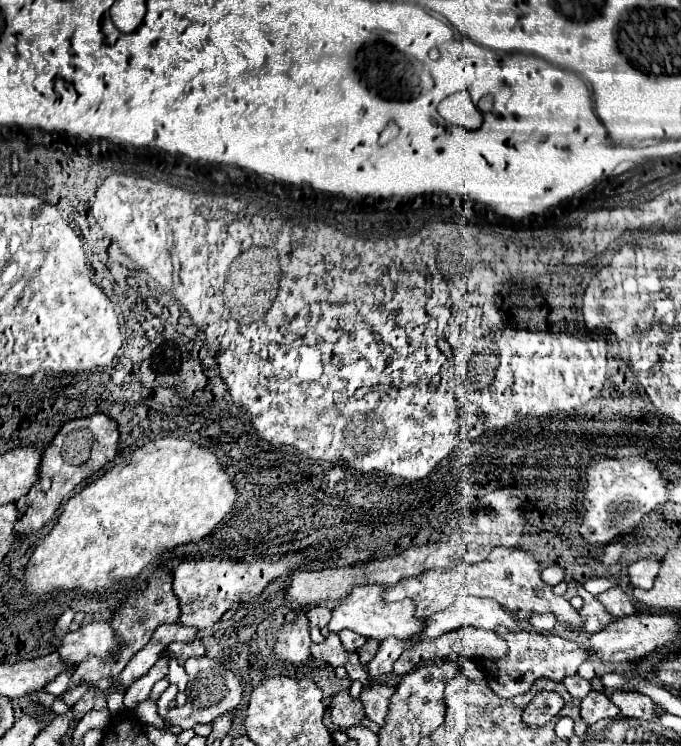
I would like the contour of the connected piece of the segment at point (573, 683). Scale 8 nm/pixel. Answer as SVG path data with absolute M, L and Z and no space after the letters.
M574 675L574 677L568 677L568 679L566 679L566 689L568 689L568 693L570 693L572 697L582 699L582 697L586 697L586 693L588 693L592 687L590 687L588 681L584 681L584 679L580 679L578 675Z

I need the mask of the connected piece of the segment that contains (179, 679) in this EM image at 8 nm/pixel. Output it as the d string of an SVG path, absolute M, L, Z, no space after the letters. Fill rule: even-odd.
M164 649L162 657L168 659L168 675L166 675L166 679L168 679L172 685L176 685L178 691L184 691L184 689L186 689L186 671L184 671L184 667L178 663L176 655L170 653L168 649Z

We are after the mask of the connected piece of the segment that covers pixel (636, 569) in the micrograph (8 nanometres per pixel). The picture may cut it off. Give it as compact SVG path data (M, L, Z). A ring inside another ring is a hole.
M640 559L640 561L632 563L628 567L628 577L630 577L632 587L650 591L652 585L654 585L654 579L658 575L658 569L660 569L660 563L648 561L648 559Z

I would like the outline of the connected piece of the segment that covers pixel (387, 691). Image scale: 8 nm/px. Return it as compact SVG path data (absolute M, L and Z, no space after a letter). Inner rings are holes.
M374 685L374 687L368 687L362 691L360 695L360 701L366 709L366 717L370 721L374 721L376 725L384 725L386 723L386 715L388 715L388 703L390 703L390 697L392 697L394 689L392 687L386 687L386 685Z

